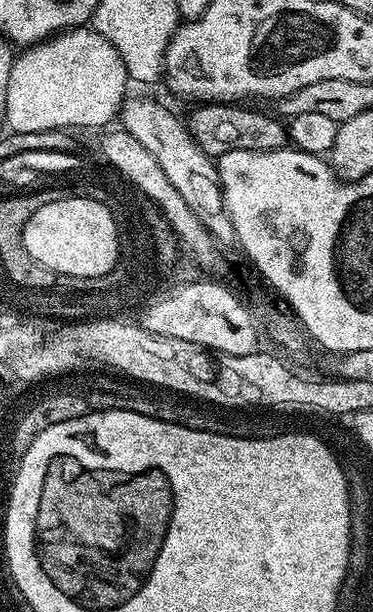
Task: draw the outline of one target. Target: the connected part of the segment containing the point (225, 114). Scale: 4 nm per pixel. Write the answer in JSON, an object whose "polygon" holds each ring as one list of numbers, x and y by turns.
{"polygon":[[205,102,194,107,196,109,186,116,185,123,201,150,213,158,223,156,229,150,271,152,288,145,288,129,278,117,243,107,247,106,227,102]]}

